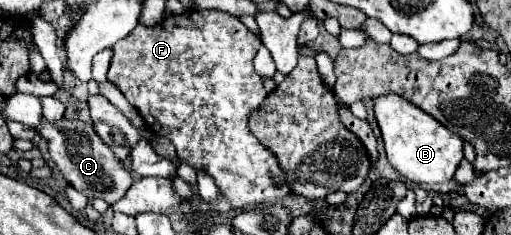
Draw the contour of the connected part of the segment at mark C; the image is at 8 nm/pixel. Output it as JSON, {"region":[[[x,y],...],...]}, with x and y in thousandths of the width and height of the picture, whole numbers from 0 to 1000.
{"region":[[[78,506],[70,557],[86,591],[94,591],[94,651],[102,685],[114,702],[114,719],[125,736],[133,787],[141,787],[172,847],[204,847],[207,864],[223,872],[231,847],[243,838],[243,821],[258,787],[258,745],[219,660],[215,626],[204,617],[204,600],[192,583],[180,532],[145,506],[117,506],[117,515]]]}

